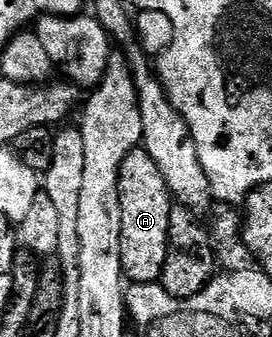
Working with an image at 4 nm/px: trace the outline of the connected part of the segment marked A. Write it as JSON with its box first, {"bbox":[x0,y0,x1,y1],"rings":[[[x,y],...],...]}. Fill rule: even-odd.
{"bbox":[119,148,173,284],"rings":[[[134,148],[119,175],[121,198],[121,266],[124,277],[131,284],[154,284],[165,270],[165,256],[169,250],[169,214],[173,197],[157,162],[149,158],[147,149]]]}

